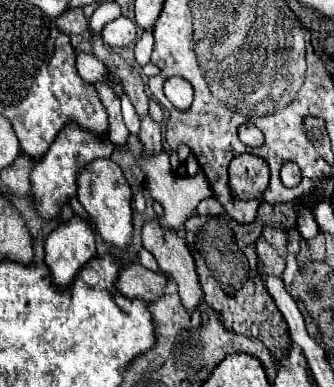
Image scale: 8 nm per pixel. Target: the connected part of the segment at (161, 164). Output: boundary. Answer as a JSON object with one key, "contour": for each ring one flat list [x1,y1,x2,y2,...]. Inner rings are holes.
{"contour":[[141,147,135,149,135,159,139,163,139,167,145,171,145,177,147,177,147,187,149,187,149,193,153,195,155,201,159,201,163,205,163,217,161,217,161,225,165,229,173,229,177,235,183,235,183,225,189,217,197,215,197,205,199,201,207,199,213,195,205,175,199,171,195,177,179,177,171,171,171,165,169,165,169,157,167,153,163,151,161,155,157,157,141,157]]}

